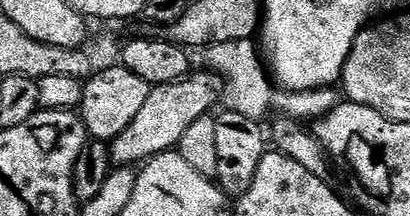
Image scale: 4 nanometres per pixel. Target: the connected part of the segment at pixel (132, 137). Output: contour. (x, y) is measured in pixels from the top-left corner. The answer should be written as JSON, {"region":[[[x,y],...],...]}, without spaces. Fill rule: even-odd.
{"region":[[[211,71],[203,72],[193,72],[180,81],[149,88],[146,103],[142,111],[138,111],[134,123],[130,123],[122,135],[110,142],[113,166],[136,167],[151,157],[173,152],[179,146],[182,135],[186,135],[186,130],[196,120],[209,116],[215,105],[221,104],[224,84],[220,82],[219,75]]]}

